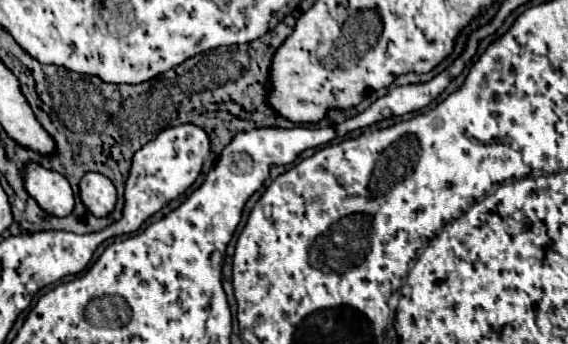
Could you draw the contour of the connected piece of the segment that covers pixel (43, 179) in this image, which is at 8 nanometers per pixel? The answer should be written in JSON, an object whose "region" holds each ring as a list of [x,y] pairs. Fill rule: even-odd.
{"region":[[[29,163],[25,169],[25,189],[39,207],[55,217],[67,217],[73,211],[75,197],[69,181],[49,169]]]}

